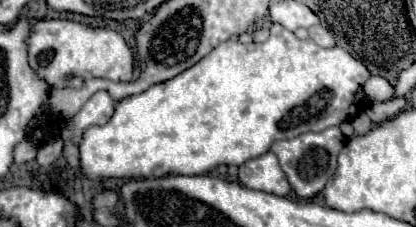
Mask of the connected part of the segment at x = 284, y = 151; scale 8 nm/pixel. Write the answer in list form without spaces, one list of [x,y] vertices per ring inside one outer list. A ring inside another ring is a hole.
[[[337,126],[327,128],[323,132],[307,132],[291,140],[277,140],[271,146],[271,152],[279,158],[279,164],[299,198],[313,198],[317,192],[323,190],[327,180],[337,170],[337,154],[343,148],[345,138]]]

